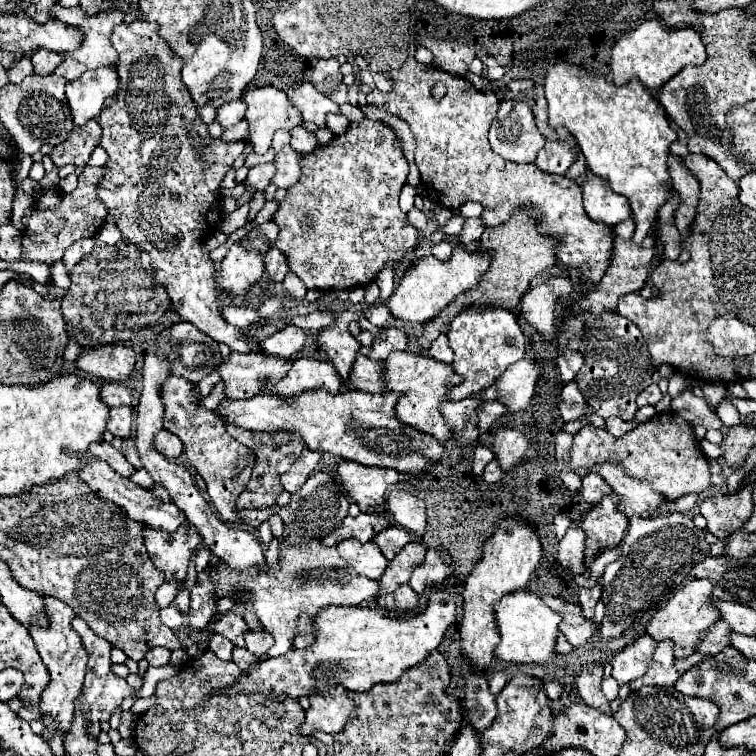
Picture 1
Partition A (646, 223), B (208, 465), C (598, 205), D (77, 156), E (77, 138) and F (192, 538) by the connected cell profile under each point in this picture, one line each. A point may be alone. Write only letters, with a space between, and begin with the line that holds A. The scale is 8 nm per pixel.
A
B
C
D E
F

